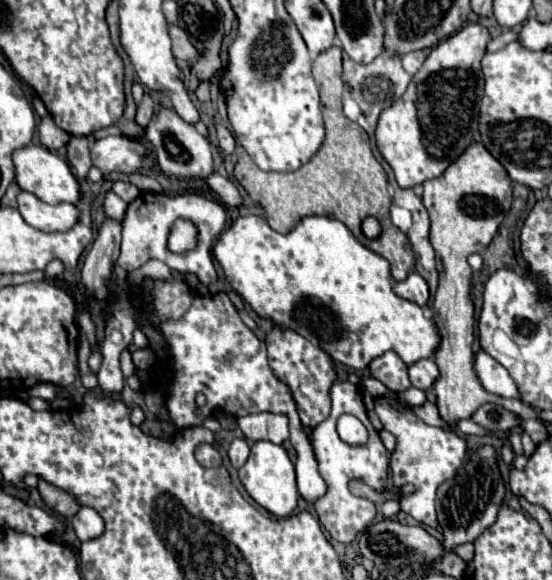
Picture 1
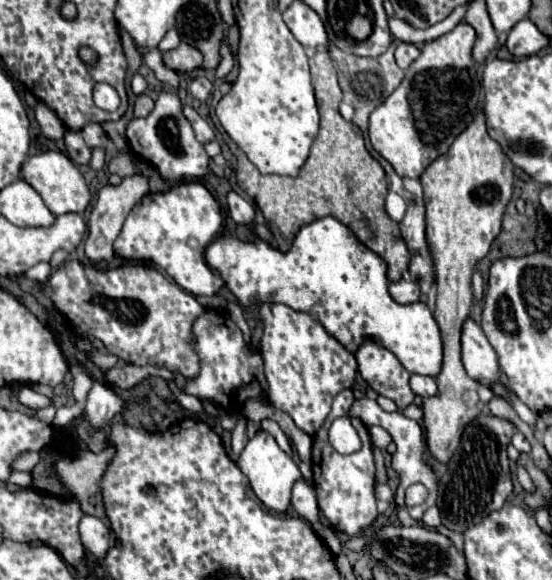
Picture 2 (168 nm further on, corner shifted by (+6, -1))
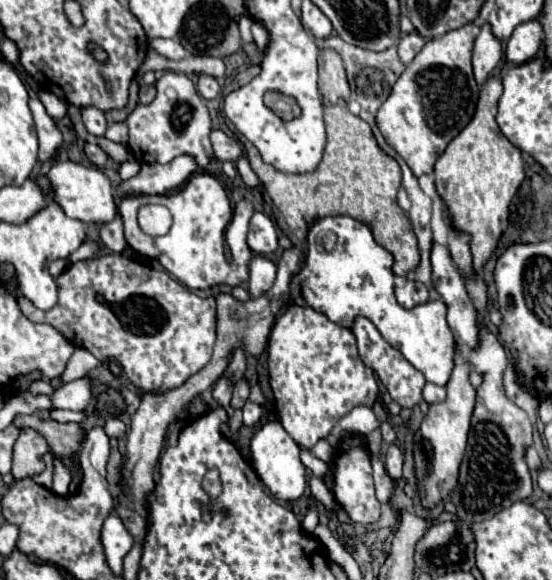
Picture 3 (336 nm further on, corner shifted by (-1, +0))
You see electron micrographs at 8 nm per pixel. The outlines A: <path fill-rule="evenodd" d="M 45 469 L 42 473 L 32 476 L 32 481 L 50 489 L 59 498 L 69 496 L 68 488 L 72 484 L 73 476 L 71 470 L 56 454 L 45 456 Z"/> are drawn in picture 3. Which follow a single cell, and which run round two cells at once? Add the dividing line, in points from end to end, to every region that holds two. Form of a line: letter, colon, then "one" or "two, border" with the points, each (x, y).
A: two, border (52, 455), (52, 472), (51, 489)

